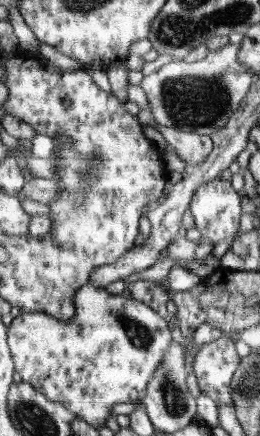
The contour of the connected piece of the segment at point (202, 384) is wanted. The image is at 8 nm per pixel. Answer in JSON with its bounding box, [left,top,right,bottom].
[189,336,241,404]

